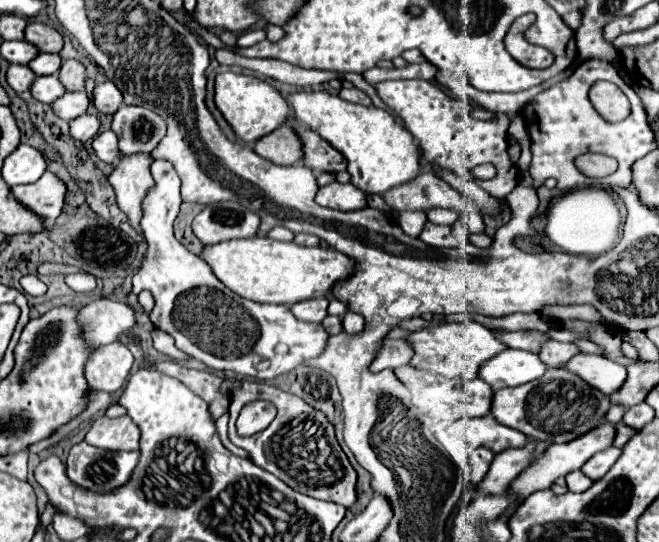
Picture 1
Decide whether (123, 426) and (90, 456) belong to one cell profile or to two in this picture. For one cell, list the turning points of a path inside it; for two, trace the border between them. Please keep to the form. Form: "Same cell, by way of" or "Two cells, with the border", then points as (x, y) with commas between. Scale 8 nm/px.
Two cells, with the border (85, 440), (86, 443), (89, 443), (90, 445), (102, 449), (112, 451), (139, 452)

